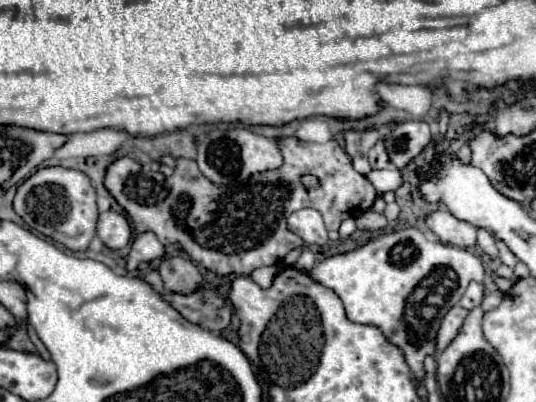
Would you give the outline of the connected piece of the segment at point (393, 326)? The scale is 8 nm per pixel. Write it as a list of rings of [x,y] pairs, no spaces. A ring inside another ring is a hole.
[[[408,228],[402,232],[392,232],[378,240],[372,240],[366,246],[356,248],[348,254],[330,256],[318,262],[312,268],[310,278],[330,288],[334,294],[338,294],[350,322],[370,324],[380,328],[382,334],[388,338],[388,342],[402,350],[414,378],[420,384],[424,384],[426,382],[424,360],[426,356],[436,354],[436,334],[444,314],[460,300],[460,296],[464,294],[464,290],[468,288],[472,280],[476,282],[484,280],[484,268],[480,258],[476,258],[472,252],[464,248],[456,248],[456,246],[444,246],[436,240],[428,240],[426,234],[420,232],[418,228]]]

